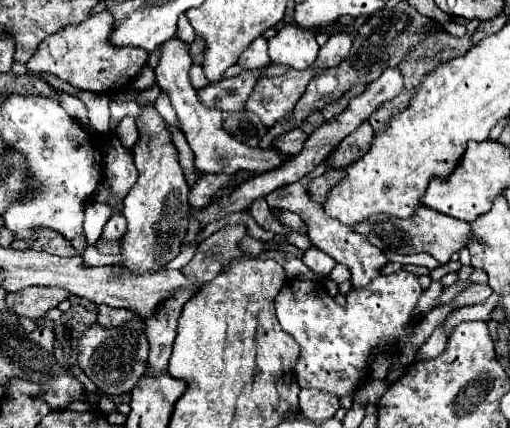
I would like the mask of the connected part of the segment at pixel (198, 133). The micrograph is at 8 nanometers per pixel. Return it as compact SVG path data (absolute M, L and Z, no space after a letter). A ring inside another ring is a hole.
M177 34L167 40L161 46L161 56L159 62L155 66L155 76L157 76L157 84L161 86L161 90L167 92L167 96L171 98L173 108L177 110L177 118L181 122L181 130L195 154L195 166L199 170L203 170L205 174L209 172L223 172L223 174L237 174L239 170L249 170L249 172L267 172L273 170L275 166L283 164L289 154L279 154L279 150L259 150L259 148L251 148L239 140L235 140L233 136L229 136L223 130L223 118L221 118L221 110L207 110L199 98L197 98L197 90L191 86L189 80L189 70L193 66L193 58L189 56L189 44L183 42L181 38L177 38Z

